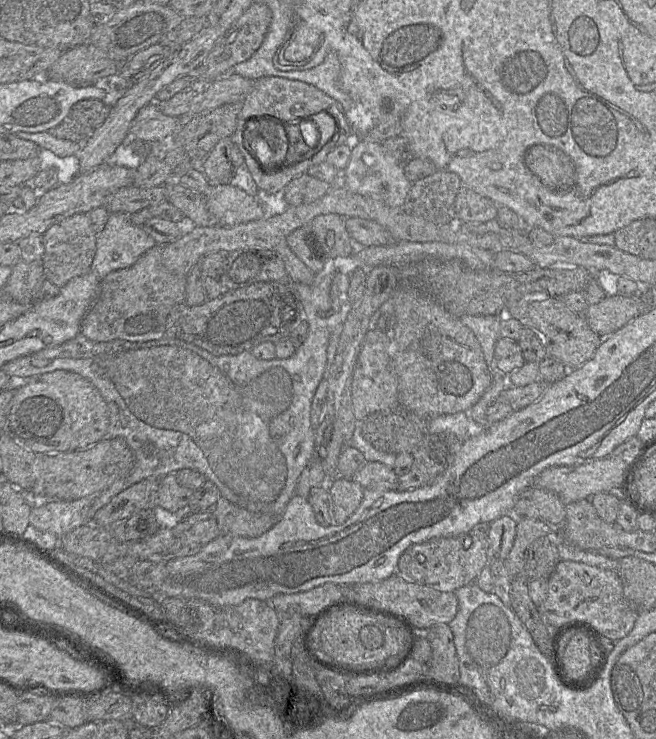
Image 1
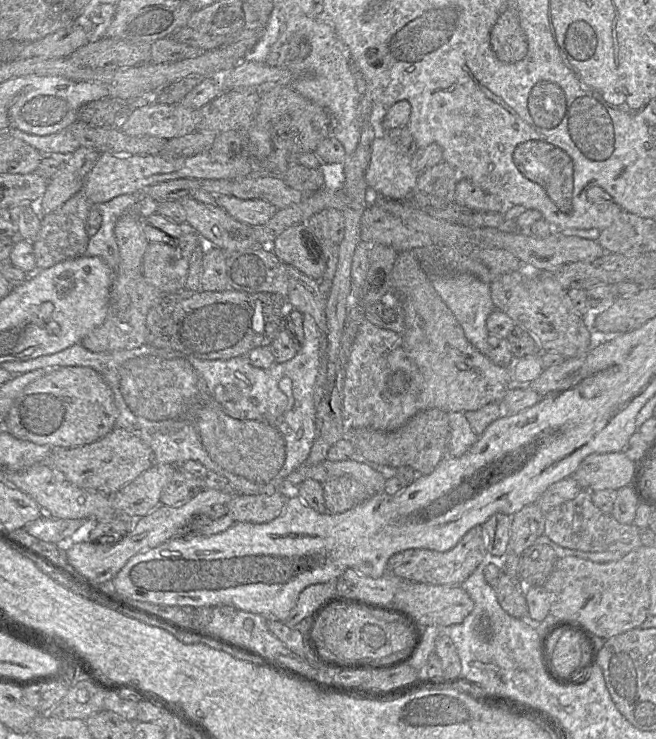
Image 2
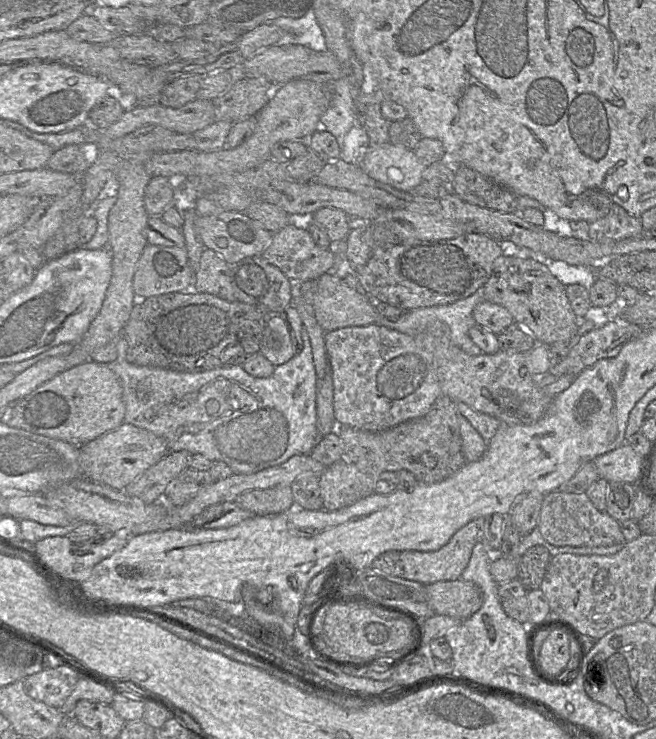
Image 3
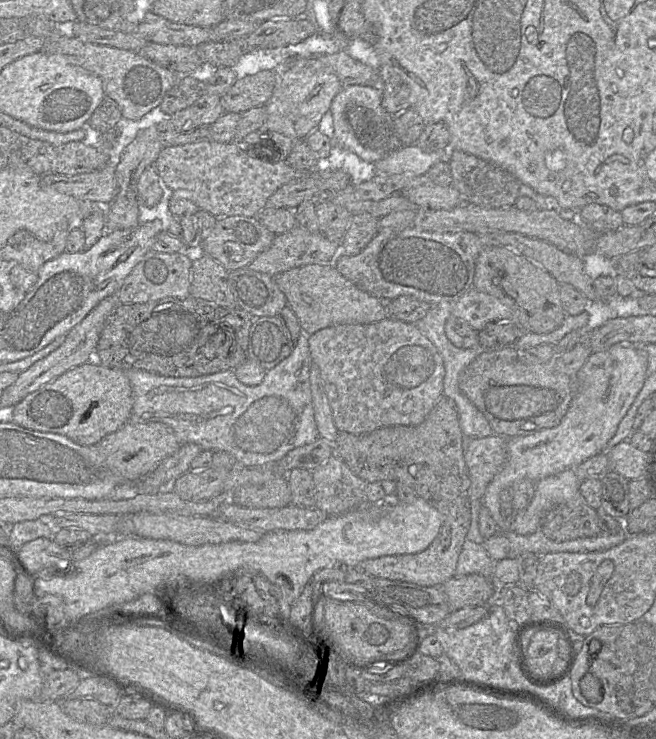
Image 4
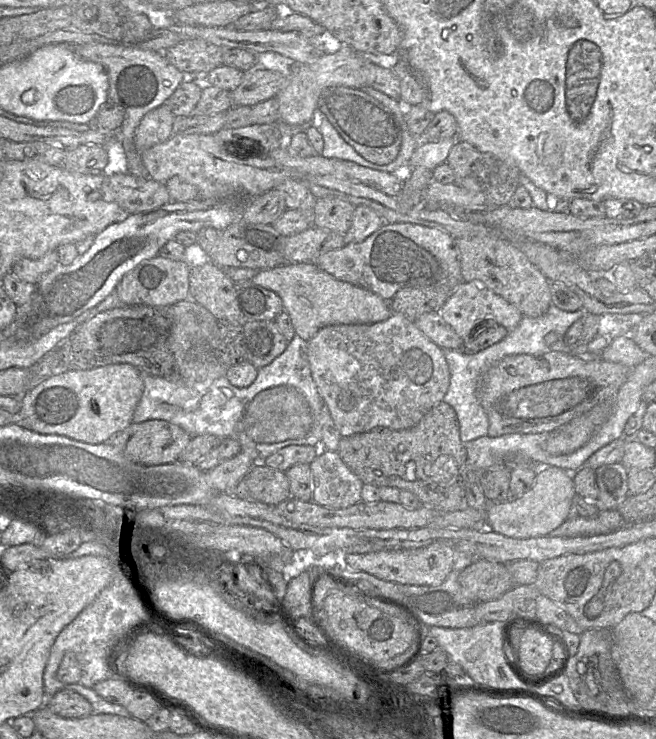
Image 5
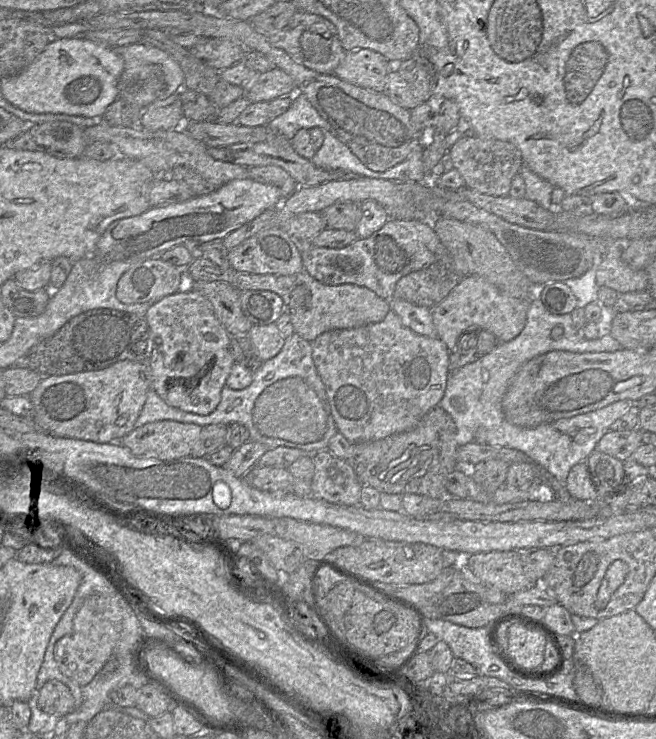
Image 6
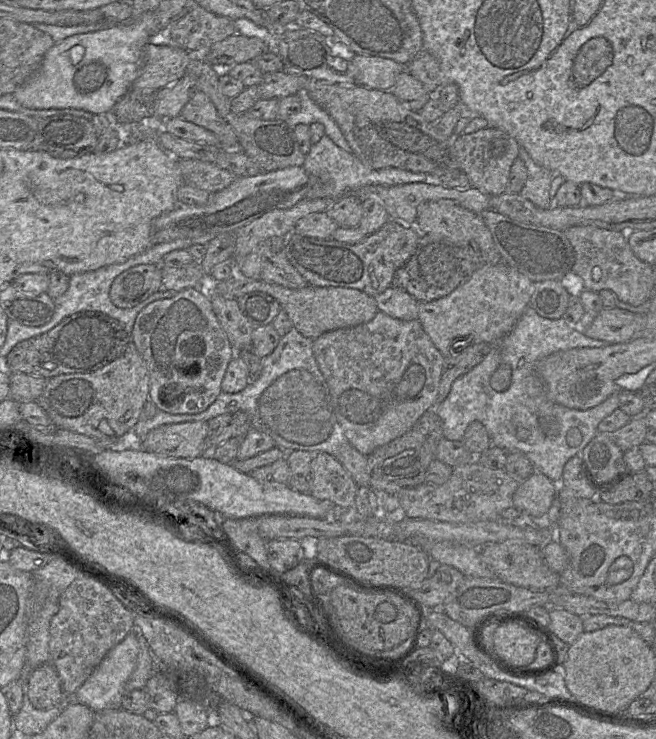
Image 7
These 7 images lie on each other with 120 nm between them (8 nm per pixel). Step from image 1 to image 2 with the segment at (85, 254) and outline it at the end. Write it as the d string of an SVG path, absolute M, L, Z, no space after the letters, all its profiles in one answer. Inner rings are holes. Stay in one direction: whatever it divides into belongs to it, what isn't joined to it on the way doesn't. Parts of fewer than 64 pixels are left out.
M80 191L71 197L62 207L42 217L40 232L33 243L38 270L50 268L60 262L79 258L86 254L90 237L86 231L86 222L94 206L85 193Z

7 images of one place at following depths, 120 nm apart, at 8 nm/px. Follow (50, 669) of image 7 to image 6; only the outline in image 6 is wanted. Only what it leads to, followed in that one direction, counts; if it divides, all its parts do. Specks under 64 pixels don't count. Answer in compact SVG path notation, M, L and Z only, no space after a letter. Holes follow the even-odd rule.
M56 679L48 680L37 692L37 704L42 711L57 716L66 716L77 708L70 689Z

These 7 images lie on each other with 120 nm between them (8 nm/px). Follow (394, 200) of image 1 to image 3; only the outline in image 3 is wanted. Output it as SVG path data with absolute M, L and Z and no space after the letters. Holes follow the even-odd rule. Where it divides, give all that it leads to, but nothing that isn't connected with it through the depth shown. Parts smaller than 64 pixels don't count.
M385 143L369 146L361 168L376 181L410 192L420 184L426 166L413 150Z

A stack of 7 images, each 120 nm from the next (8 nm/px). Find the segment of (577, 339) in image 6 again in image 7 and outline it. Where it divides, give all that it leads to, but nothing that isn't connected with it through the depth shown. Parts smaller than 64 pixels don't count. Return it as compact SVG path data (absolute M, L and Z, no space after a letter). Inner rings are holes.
M528 305L528 307L524 310L523 314L519 318L519 320L517 321L517 323L515 324L513 329L507 335L505 335L498 343L493 344L491 351L484 357L484 359L479 364L474 366L467 373L458 377L451 385L451 389L450 389L449 393L447 394L446 398L442 402L437 404L437 406L435 407L435 410L436 410L437 414L440 416L442 423L443 423L443 437L445 437L446 439L451 440L451 441L462 441L467 426L470 423L472 423L473 421L479 421L485 426L492 445L501 447L501 448L505 449L507 452L520 451L520 452L524 453L529 458L529 460L532 462L536 471L541 472L542 474L546 475L553 482L559 483L561 481L562 474L563 474L563 468L564 468L564 465L566 464L566 462L571 457L576 455L577 453L582 452L582 450L585 448L585 446L593 439L593 437L598 432L598 430L597 430L598 424L605 417L610 415L614 410L619 408L619 399L618 399L618 394L612 394L607 399L605 399L603 402L601 402L599 405L597 405L593 408L587 409L587 410L571 409L571 408L562 406L560 404L554 403L551 400L549 400L546 395L545 386L544 386L541 378L539 377L539 375L536 372L536 364L538 363L538 361L540 361L544 357L546 357L554 352L557 352L557 351L569 350L569 349L573 349L573 348L602 348L607 345L609 345L609 343L606 341L589 338L583 332L581 332L577 329L574 329L566 322L566 320L563 317L558 318L558 319L548 319L548 318L541 317L540 315L538 315L536 313L536 311L532 307L530 307ZM500 364L506 364L511 369L511 383L510 383L509 387L504 391L494 390L491 387L491 383L490 383L493 373L497 370L497 368L499 367Z

